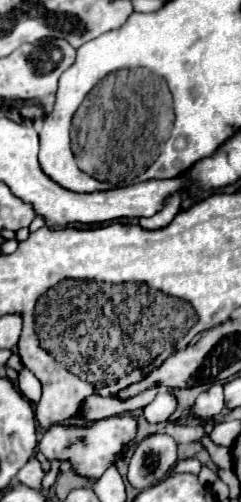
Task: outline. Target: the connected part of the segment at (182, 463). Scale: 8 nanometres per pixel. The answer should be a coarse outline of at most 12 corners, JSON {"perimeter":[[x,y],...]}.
{"perimeter":[[196,458],[178,460],[170,472],[198,474],[202,464]]}

